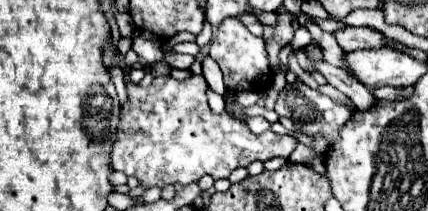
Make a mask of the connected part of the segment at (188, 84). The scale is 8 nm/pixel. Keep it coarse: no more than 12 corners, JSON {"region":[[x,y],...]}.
{"region":[[204,76],[128,84],[110,164],[146,186],[228,178],[296,138],[208,106]]}

